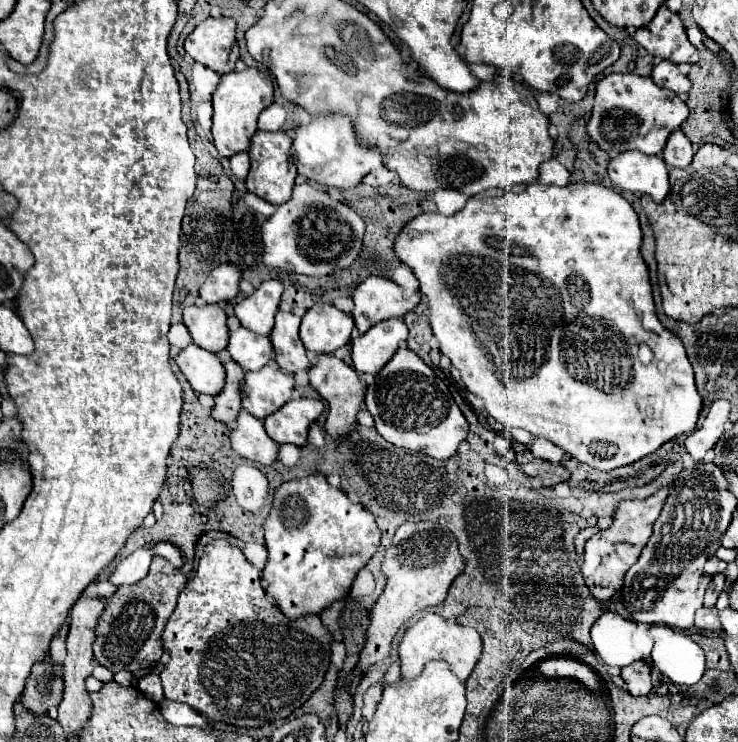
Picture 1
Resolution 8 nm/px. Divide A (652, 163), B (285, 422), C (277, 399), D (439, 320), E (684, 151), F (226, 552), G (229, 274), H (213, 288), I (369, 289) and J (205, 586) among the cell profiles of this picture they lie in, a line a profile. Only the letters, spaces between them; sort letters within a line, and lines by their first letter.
A
B
C
D
E
F J
G H
I

